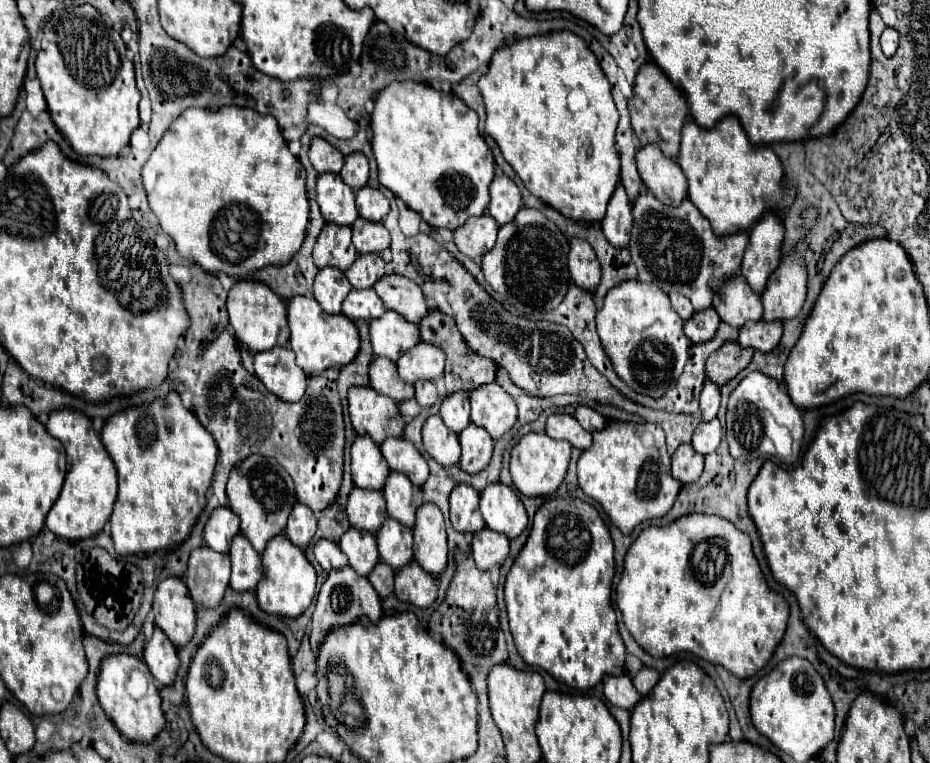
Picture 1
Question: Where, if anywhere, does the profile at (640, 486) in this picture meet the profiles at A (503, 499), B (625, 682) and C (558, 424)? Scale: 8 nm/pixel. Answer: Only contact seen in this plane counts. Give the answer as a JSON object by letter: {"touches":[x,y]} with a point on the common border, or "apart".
{"A":"apart","B":"apart","C":{"touches":[591,443]}}

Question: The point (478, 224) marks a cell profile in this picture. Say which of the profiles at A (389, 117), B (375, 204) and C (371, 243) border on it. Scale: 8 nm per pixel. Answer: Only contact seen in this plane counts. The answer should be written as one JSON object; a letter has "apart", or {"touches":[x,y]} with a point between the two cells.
{"A":{"touches":[467,219]},"B":"apart","C":"apart"}

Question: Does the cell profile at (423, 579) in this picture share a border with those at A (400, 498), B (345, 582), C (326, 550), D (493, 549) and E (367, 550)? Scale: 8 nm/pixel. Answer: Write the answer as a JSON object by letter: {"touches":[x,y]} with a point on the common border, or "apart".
{"A":"apart","B":"apart","C":"apart","D":"apart","E":"apart"}

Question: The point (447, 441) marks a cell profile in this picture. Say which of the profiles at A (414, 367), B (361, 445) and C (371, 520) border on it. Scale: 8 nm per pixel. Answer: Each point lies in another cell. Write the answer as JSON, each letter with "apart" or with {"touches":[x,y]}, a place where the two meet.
{"A":"apart","B":"apart","C":"apart"}

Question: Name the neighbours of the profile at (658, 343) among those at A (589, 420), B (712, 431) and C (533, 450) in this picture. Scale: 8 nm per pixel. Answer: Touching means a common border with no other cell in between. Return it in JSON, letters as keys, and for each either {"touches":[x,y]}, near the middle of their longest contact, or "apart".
{"A":"apart","B":"apart","C":"apart"}

